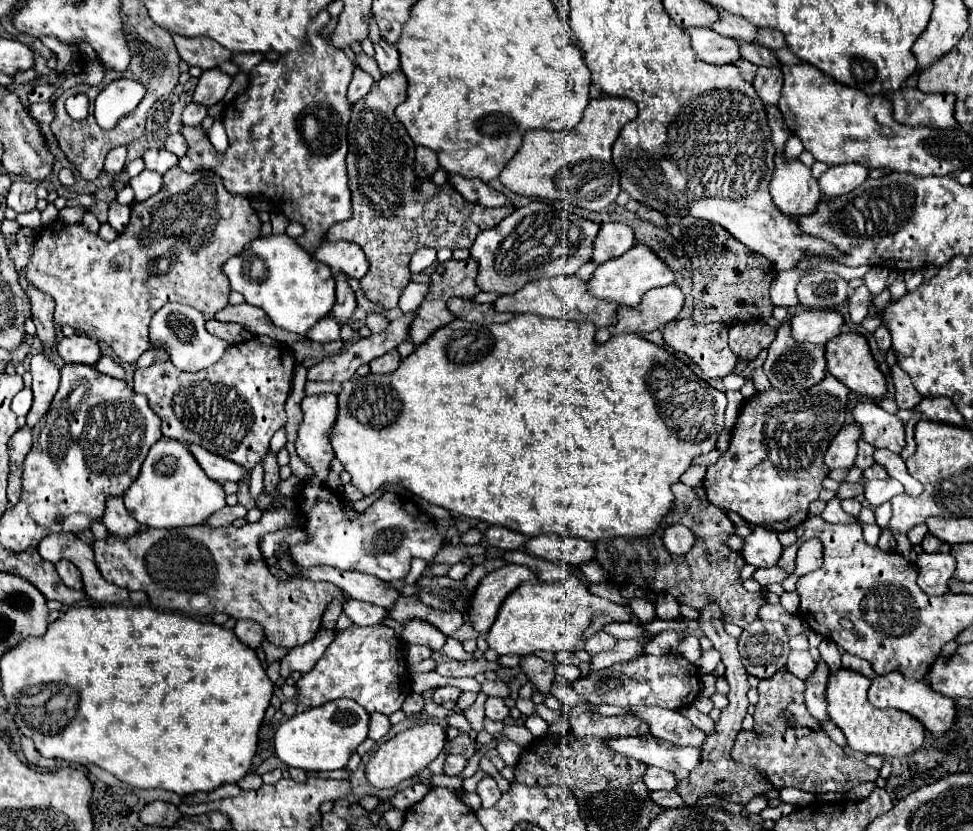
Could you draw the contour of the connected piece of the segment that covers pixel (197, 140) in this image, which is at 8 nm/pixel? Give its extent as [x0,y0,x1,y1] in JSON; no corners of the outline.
[180,11,354,253]

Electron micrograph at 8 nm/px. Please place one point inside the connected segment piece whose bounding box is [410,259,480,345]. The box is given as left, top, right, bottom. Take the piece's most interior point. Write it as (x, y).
(452, 278)

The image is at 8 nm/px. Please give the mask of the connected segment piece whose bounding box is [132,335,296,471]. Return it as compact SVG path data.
M256 335L250 341L230 345L216 365L198 373L178 371L170 361L136 369L132 389L148 397L148 403L162 419L164 437L198 443L250 471L268 453L272 435L286 425L284 403L294 367L296 359L288 345Z

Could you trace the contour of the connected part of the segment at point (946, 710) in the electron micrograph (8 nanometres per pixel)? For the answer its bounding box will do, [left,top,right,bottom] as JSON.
[868,673,956,737]

